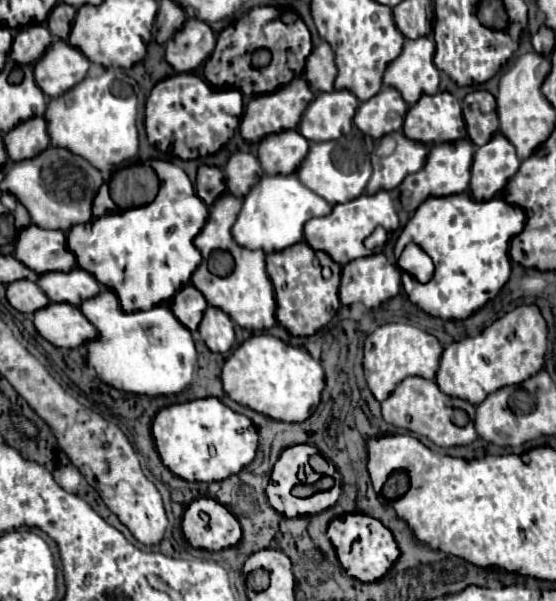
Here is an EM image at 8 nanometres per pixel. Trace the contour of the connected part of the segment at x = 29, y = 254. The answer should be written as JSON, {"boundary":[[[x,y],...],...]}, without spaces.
{"boundary":[[[28,225],[20,231],[16,259],[36,273],[70,271],[76,265],[74,253],[66,247],[66,235],[38,225]]]}

